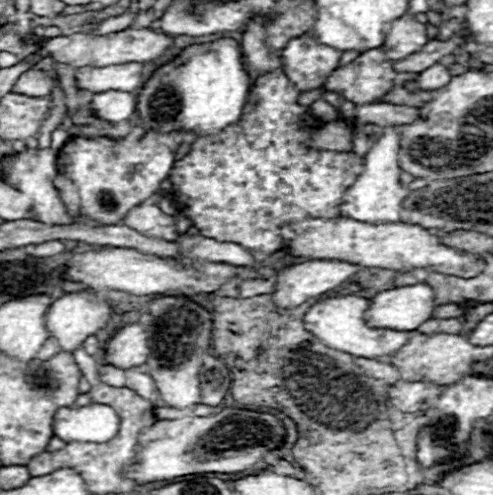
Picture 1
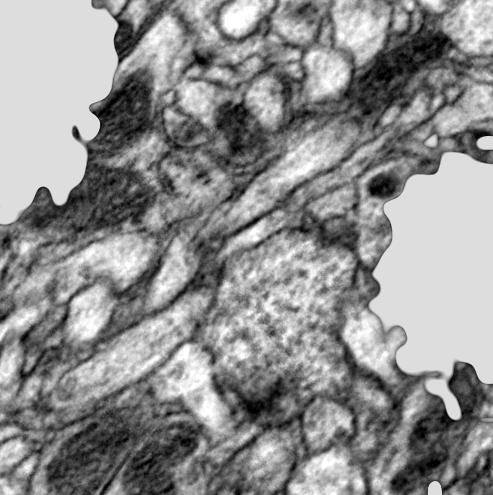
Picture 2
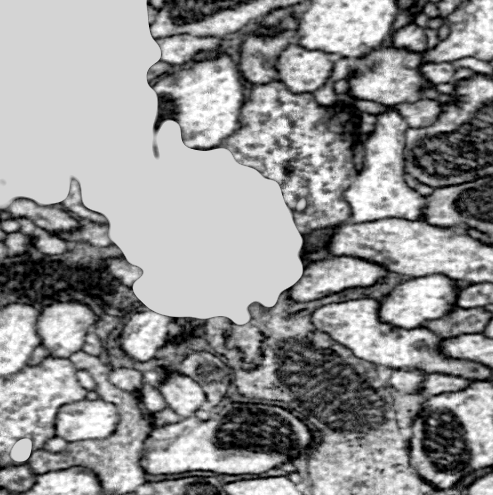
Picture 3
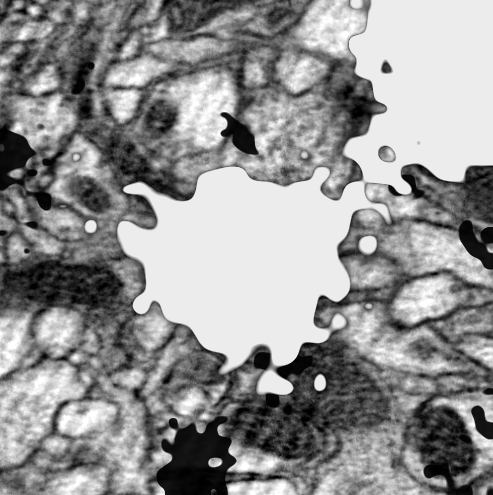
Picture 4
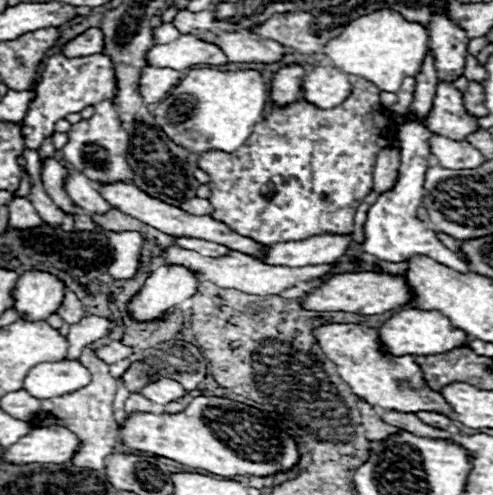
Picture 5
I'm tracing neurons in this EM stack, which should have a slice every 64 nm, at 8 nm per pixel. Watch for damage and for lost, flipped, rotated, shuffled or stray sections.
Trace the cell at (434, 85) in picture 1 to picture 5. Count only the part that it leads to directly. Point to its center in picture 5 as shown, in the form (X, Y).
(474, 98)

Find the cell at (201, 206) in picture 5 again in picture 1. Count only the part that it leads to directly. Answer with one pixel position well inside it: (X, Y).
(148, 220)

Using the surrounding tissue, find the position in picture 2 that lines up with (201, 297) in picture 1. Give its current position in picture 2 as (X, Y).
(246, 180)

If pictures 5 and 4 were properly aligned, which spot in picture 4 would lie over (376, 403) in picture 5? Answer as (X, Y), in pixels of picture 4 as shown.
(404, 374)

